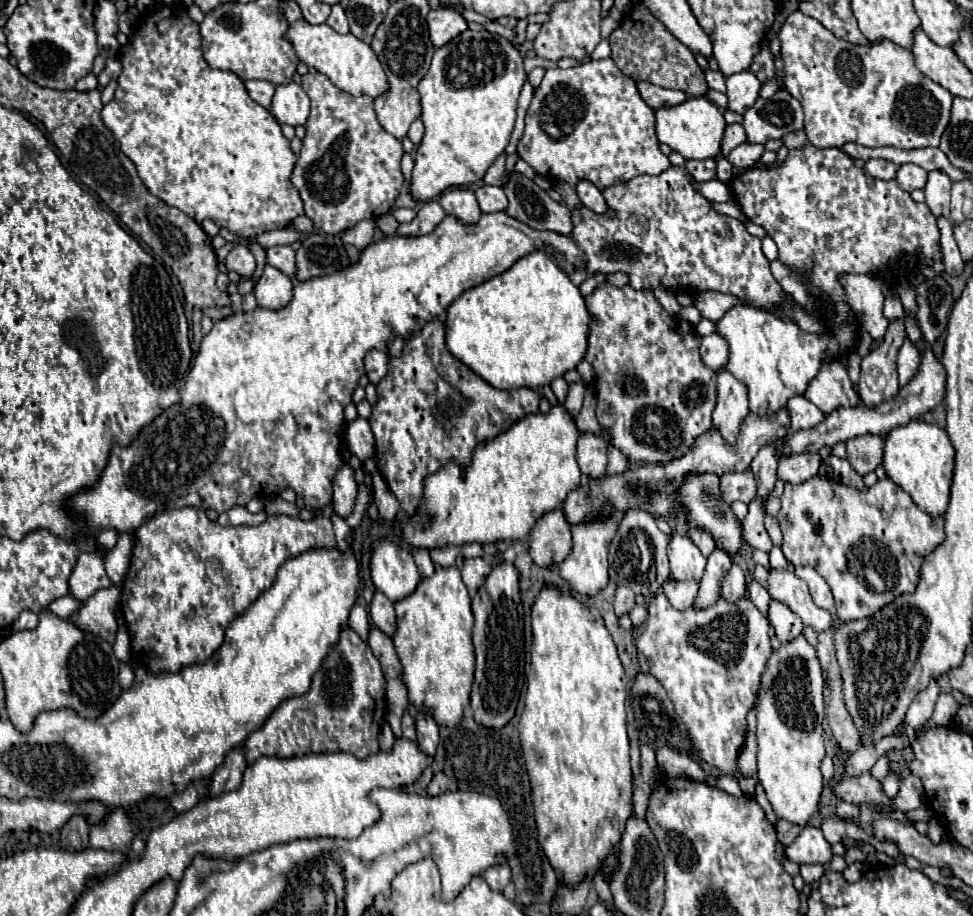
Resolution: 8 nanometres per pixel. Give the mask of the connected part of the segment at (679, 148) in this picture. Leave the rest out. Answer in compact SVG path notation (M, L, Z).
M706 96L688 98L686 102L672 106L672 108L660 108L656 110L656 134L662 144L668 144L674 152L680 152L686 160L706 160L720 154L722 136L724 136L726 120L718 106L710 102Z

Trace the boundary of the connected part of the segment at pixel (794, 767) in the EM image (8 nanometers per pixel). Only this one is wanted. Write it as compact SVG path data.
M798 636L772 652L760 678L760 690L762 696L756 708L758 778L778 818L804 826L820 802L820 762L824 758L824 678L816 650L804 636Z

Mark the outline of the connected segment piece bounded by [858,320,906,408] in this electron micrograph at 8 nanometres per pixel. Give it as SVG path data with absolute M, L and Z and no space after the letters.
M892 320L884 344L862 358L858 392L866 408L876 408L878 404L898 396L900 384L896 376L896 352L904 338L906 330L902 320Z

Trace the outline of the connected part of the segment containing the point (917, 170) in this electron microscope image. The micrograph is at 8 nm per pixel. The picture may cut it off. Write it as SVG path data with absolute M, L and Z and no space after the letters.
M902 164L898 170L898 176L896 176L898 186L904 188L906 192L922 190L926 186L926 180L928 180L928 172L916 164Z

